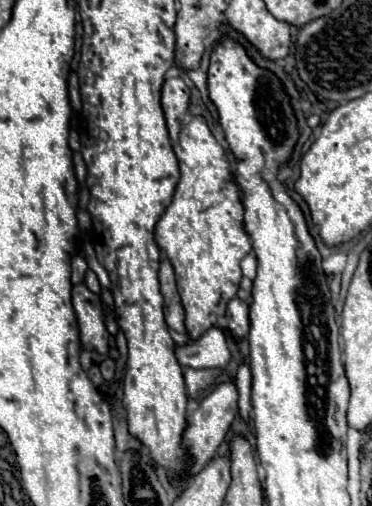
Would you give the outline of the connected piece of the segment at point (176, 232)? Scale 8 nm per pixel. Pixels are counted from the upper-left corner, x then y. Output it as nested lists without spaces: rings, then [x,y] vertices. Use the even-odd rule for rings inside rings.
[[[194,117],[182,127],[174,153],[180,163],[180,181],[170,207],[156,223],[154,235],[176,271],[178,293],[186,311],[186,343],[190,345],[226,313],[228,301],[236,297],[242,279],[240,261],[252,251],[252,245],[242,227],[242,205],[230,163],[204,117]]]

